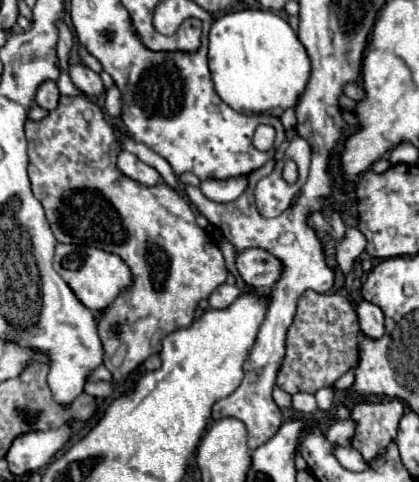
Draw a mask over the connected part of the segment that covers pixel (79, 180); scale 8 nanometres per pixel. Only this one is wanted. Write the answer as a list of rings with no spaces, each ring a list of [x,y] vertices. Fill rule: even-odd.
[[[61,95],[59,105],[49,113],[49,117],[45,117],[45,119],[41,119],[41,121],[27,121],[27,123],[25,123],[25,137],[27,137],[27,143],[29,143],[29,179],[31,179],[33,195],[41,201],[41,205],[43,205],[43,209],[45,209],[45,215],[47,215],[47,221],[49,221],[49,225],[51,225],[51,229],[53,229],[55,239],[57,239],[59,243],[89,245],[89,247],[95,245],[95,247],[99,247],[99,249],[103,249],[103,251],[109,251],[109,253],[119,255],[119,257],[131,267],[133,283],[131,283],[131,285],[103,311],[101,319],[97,321],[99,339],[101,339],[103,351],[105,351],[105,355],[103,355],[103,365],[111,371],[113,381],[123,381],[131,371],[135,371],[149,355],[153,355],[153,353],[159,349],[159,345],[153,343],[153,335],[155,335],[155,333],[171,333],[171,331],[175,331],[175,329],[179,329],[179,327],[187,327],[187,325],[193,323],[197,303],[199,303],[203,297],[209,297],[211,291],[215,291],[215,287],[219,287],[219,283],[225,283],[225,279],[227,279],[227,275],[229,275],[229,271],[227,271],[227,267],[225,267],[225,259],[223,259],[223,255],[221,255],[217,243],[207,235],[205,229],[201,229],[201,227],[195,223],[195,215],[193,215],[189,203],[187,203],[175,189],[171,189],[171,187],[165,185],[165,183],[147,189],[147,187],[135,183],[133,179],[125,177],[123,173],[119,173],[119,169],[117,169],[117,155],[119,155],[119,151],[121,151],[121,145],[119,145],[119,141],[117,141],[117,137],[115,137],[115,133],[113,133],[113,127],[105,121],[105,113],[103,113],[101,107],[95,105],[93,101],[87,101],[83,95],[81,95],[81,97],[79,97],[79,95],[75,95],[75,97],[65,97],[65,95]],[[121,343],[123,343],[123,347],[125,347],[123,359],[115,359],[115,355],[117,355],[119,349],[121,349]]]

